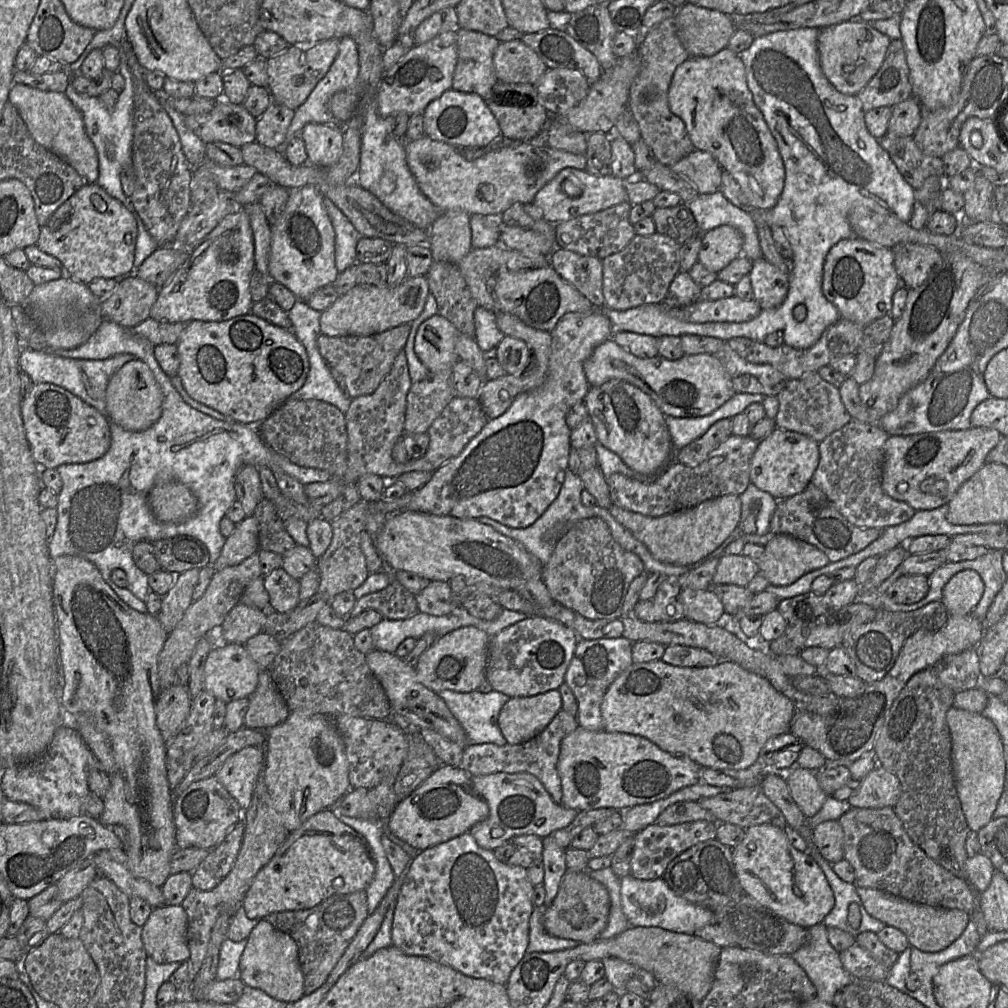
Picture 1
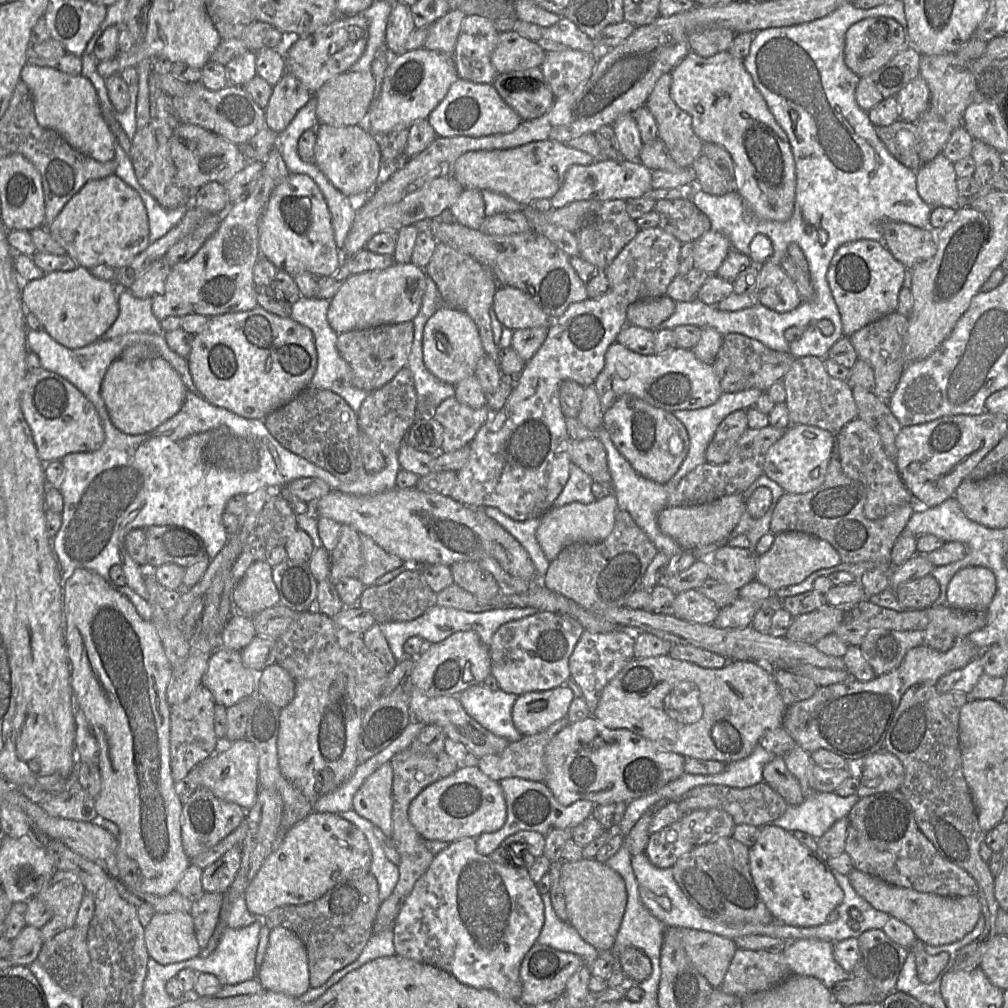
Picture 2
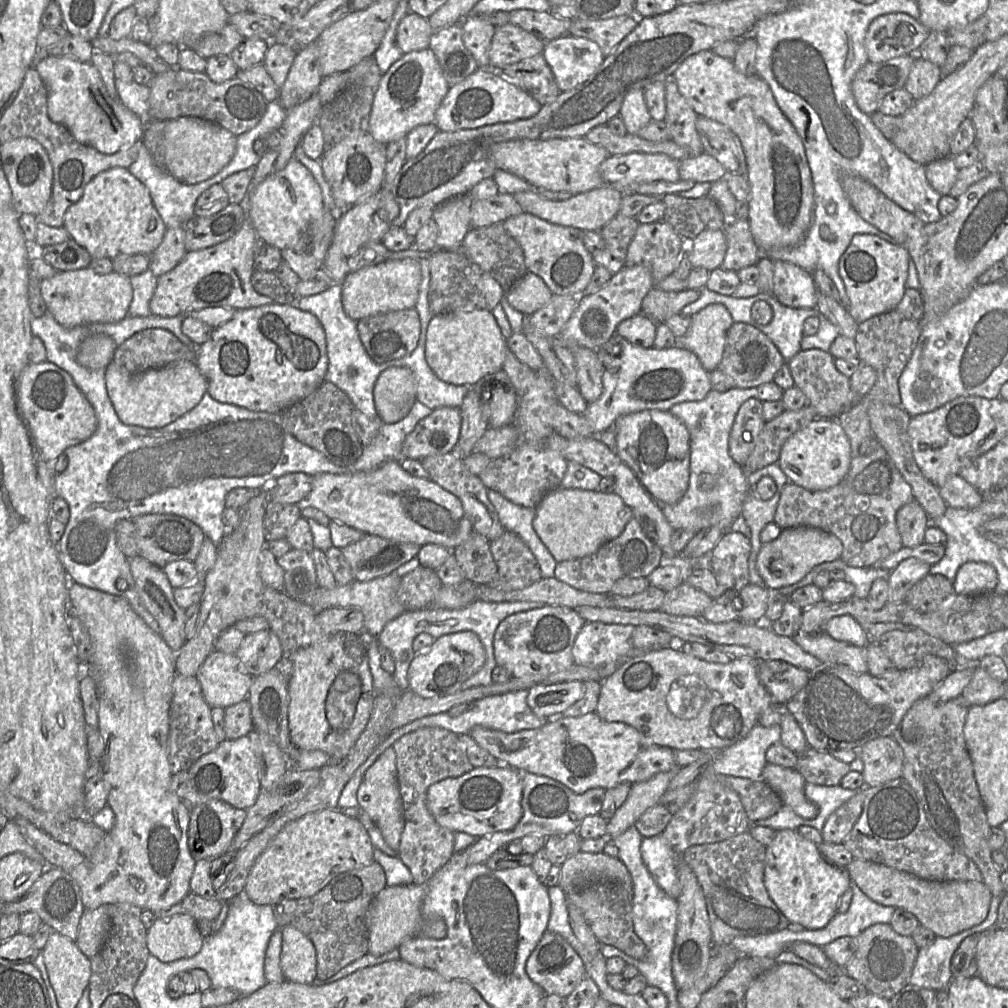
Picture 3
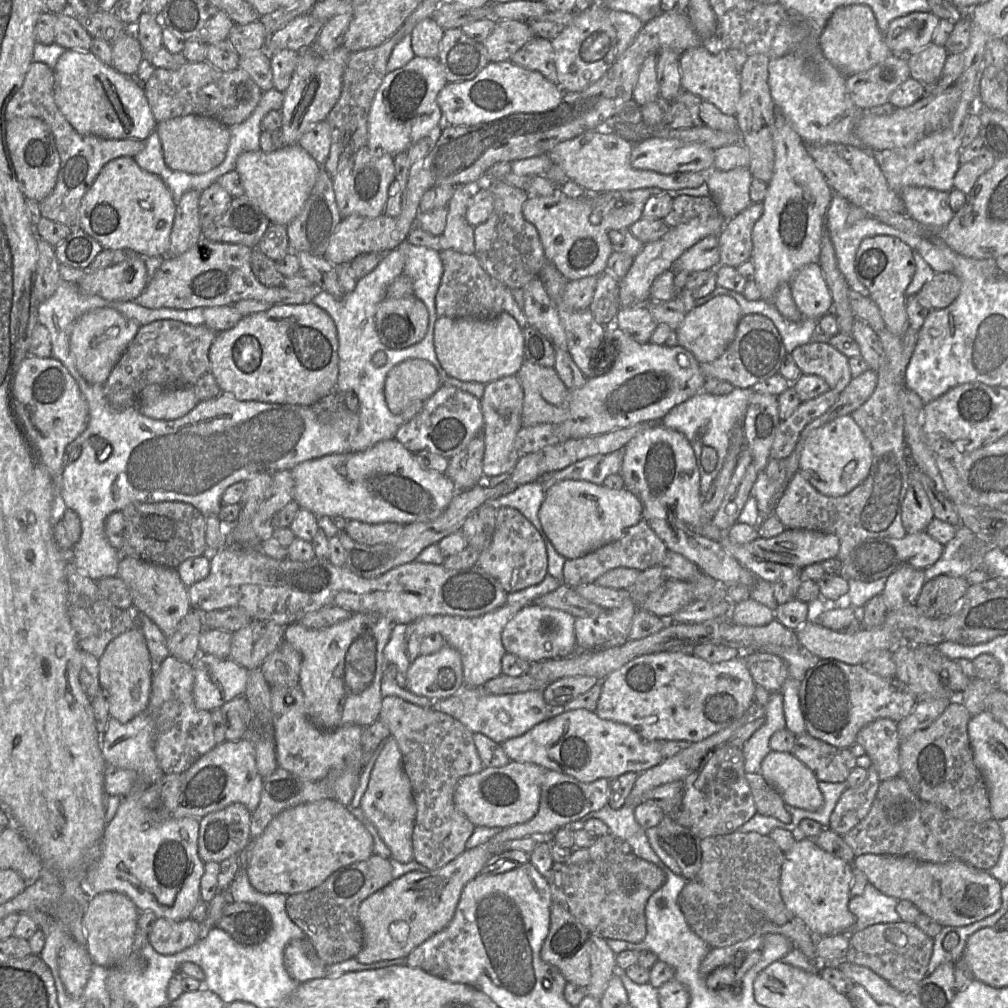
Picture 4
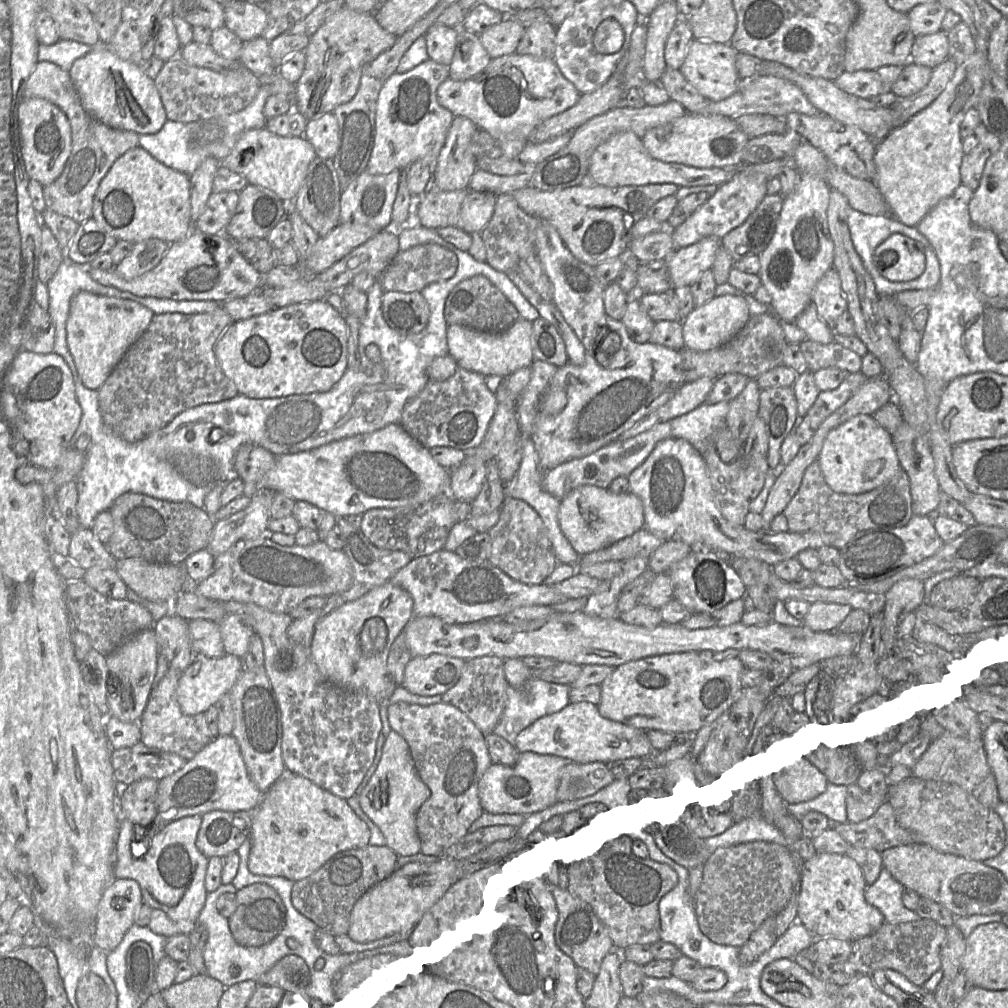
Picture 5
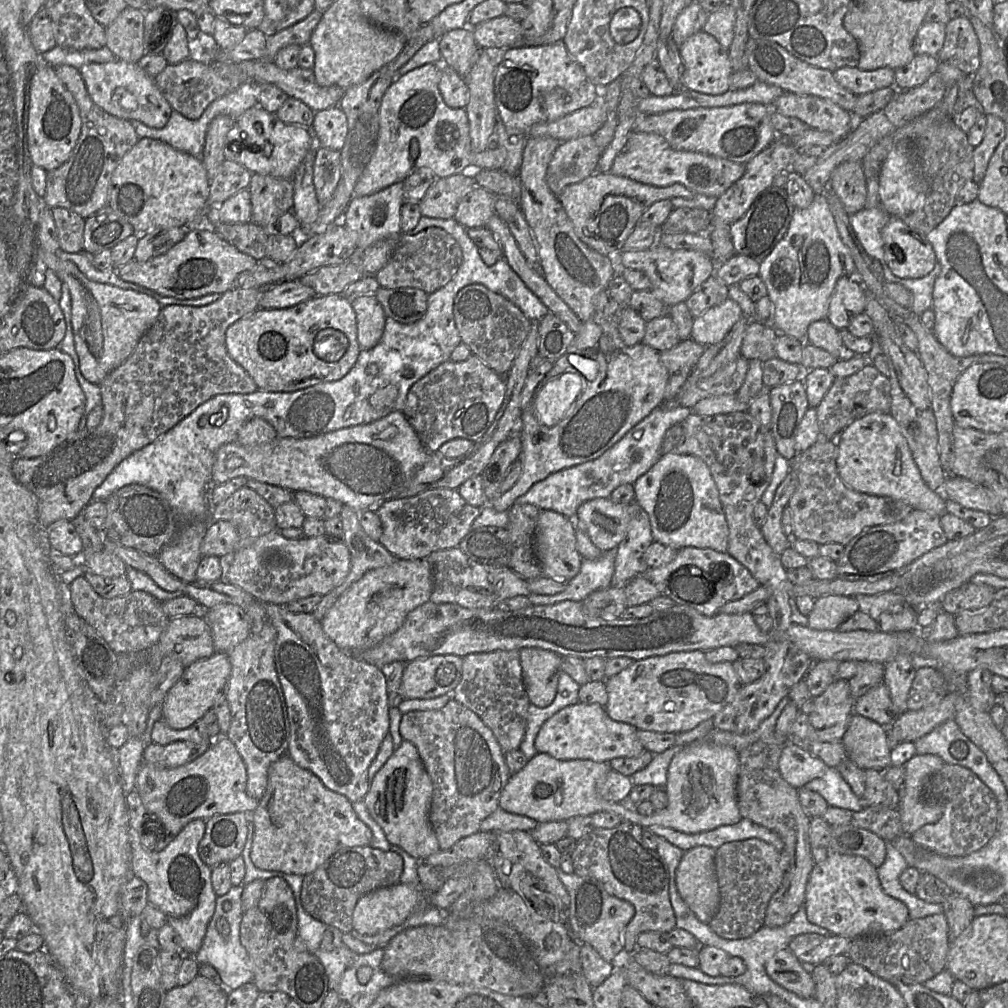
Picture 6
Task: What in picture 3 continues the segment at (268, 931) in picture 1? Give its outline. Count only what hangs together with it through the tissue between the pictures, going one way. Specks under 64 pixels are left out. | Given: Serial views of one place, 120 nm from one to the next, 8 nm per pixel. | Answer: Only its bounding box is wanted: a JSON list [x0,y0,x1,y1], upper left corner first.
[280,926,316,984]

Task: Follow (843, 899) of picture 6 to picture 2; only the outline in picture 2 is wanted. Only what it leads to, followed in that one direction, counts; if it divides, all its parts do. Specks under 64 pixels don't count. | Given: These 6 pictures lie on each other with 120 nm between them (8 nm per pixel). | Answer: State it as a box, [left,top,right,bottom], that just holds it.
[749,826,844,928]

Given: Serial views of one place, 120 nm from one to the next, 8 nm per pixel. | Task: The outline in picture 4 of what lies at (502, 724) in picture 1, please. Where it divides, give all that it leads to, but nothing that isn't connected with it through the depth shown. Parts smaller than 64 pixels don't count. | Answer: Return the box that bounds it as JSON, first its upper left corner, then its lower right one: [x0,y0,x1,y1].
[543,677,599,706]

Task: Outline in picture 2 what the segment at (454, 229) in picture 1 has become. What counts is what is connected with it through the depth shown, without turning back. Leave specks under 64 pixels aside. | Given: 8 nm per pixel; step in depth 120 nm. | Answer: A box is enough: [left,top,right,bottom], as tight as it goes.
[449,189,485,230]

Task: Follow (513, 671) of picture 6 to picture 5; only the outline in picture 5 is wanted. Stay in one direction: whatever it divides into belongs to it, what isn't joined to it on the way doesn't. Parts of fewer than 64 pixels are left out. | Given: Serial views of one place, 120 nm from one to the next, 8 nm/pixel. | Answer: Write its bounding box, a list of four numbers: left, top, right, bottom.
[442,656,509,736]

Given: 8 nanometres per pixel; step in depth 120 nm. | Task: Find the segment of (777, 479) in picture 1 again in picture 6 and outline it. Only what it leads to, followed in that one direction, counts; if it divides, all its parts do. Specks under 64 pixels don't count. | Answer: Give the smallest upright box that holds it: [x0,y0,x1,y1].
[836,412,946,515]

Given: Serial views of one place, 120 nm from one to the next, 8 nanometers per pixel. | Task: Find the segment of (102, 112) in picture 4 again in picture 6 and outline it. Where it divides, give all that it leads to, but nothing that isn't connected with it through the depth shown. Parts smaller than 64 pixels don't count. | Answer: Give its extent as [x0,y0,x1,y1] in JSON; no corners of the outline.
[79,58,173,128]

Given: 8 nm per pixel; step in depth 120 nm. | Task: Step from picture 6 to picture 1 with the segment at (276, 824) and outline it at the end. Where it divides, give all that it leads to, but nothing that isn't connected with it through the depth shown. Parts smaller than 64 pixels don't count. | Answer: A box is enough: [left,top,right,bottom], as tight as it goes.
[243,809,375,920]

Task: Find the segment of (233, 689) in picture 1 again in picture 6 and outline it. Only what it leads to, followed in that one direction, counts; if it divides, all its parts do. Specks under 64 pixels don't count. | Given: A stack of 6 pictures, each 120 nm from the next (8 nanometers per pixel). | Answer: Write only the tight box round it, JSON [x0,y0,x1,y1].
[162,652,231,730]

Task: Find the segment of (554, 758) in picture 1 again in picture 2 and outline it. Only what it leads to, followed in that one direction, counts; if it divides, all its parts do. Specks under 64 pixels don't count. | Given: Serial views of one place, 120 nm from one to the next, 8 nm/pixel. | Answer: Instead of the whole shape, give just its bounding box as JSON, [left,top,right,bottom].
[477,717,570,781]

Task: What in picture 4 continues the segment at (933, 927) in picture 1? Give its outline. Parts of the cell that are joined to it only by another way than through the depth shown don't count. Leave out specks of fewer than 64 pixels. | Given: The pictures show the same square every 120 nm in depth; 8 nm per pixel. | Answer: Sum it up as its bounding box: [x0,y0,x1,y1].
[852,853,1002,927]

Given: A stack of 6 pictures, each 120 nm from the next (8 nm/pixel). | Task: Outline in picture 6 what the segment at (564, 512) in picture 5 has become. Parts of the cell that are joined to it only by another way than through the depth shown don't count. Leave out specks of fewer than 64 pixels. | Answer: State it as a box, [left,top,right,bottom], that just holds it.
[574,498,636,552]

